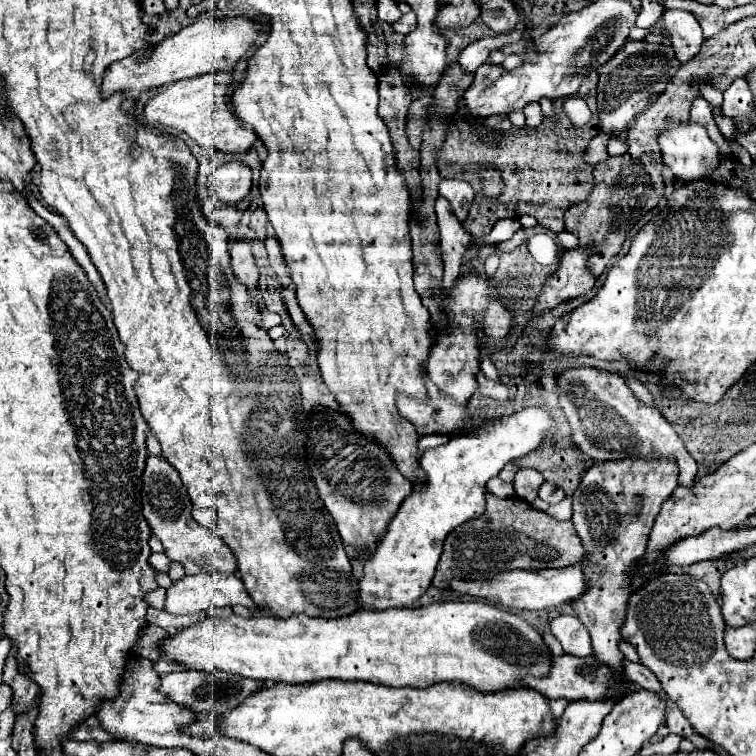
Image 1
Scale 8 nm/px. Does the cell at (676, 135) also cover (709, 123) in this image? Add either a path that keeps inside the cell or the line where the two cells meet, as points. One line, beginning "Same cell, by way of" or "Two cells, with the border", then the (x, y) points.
Two cells, with the border (689, 121), (695, 124), (703, 125), (707, 129), (708, 135), (716, 142), (716, 145), (719, 147), (719, 150), (722, 152), (723, 156)

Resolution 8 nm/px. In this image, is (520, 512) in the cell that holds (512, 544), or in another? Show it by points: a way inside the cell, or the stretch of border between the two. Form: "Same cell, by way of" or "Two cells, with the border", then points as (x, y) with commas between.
Same cell, by way of (505, 525)

